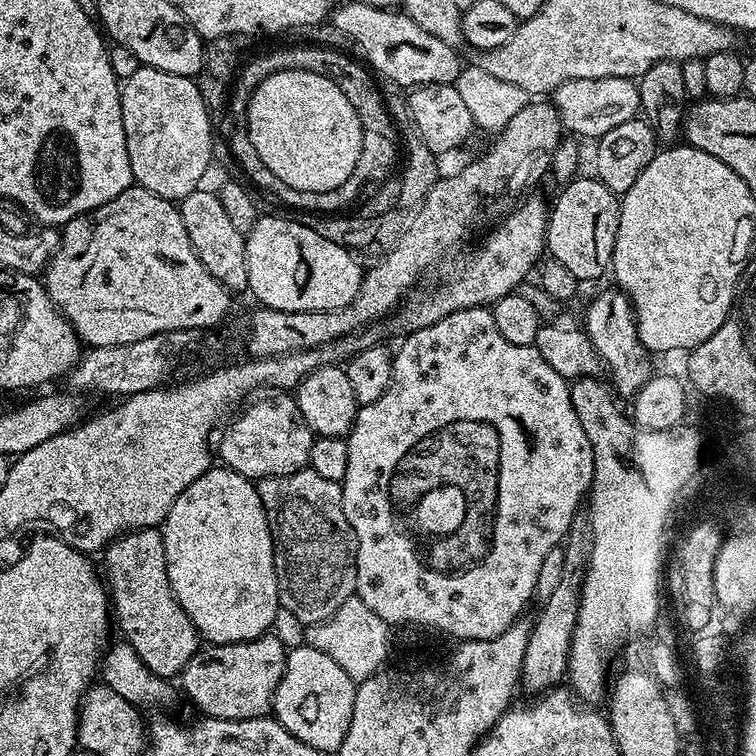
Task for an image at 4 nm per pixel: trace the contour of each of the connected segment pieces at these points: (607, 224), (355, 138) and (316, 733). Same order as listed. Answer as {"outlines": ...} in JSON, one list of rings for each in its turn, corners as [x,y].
{"outlines":[[[[573,178],[563,185],[560,197],[551,201],[548,214],[546,252],[551,259],[562,262],[577,282],[596,280],[612,267],[614,242],[618,234],[621,197],[601,180]]],[[[282,70],[278,74],[270,74],[270,78],[263,80],[252,91],[252,97],[248,100],[246,107],[248,109],[246,123],[250,134],[250,142],[254,142],[254,150],[258,154],[258,158],[262,162],[266,162],[266,167],[270,169],[270,174],[274,174],[282,182],[286,182],[286,186],[302,191],[330,191],[334,190],[335,187],[342,186],[354,173],[355,163],[358,162],[359,152],[362,150],[365,130],[358,118],[358,114],[354,110],[352,100],[346,98],[346,94],[342,94],[342,90],[338,90],[336,81],[330,78],[322,78],[322,74],[310,74],[306,70]]],[[[299,647],[288,652],[284,673],[272,699],[274,719],[290,730],[290,734],[306,742],[306,746],[314,746],[314,750],[322,750],[325,754],[335,754],[342,746],[342,738],[346,738],[346,730],[350,730],[357,681],[352,680],[334,658],[322,654],[322,650]]]]}

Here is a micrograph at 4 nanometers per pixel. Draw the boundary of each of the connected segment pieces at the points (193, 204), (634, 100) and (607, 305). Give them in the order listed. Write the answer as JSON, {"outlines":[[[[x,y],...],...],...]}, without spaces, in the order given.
{"outlines":[[[[215,191],[191,192],[178,207],[182,214],[182,226],[186,226],[186,234],[190,234],[190,246],[194,246],[194,254],[210,270],[210,274],[228,288],[229,293],[242,294],[248,292],[248,267],[246,266],[246,236],[239,232],[226,214],[219,195]]],[[[574,78],[574,82],[566,82],[556,88],[554,103],[565,133],[591,138],[604,136],[614,130],[614,126],[637,119],[642,112],[639,83],[626,78]]],[[[619,290],[598,293],[588,304],[588,313],[584,316],[582,328],[588,333],[590,342],[599,354],[606,372],[612,375],[610,384],[615,395],[625,398],[635,396],[637,390],[654,375],[654,368],[652,368],[653,357],[648,347],[642,342],[642,338],[638,338],[636,313],[633,312],[628,297]]]]}

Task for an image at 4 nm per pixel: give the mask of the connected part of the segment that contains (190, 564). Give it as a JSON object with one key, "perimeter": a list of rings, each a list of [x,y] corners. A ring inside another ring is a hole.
{"perimeter":[[[213,466],[204,472],[182,494],[178,494],[176,501],[170,506],[170,514],[164,519],[162,525],[164,534],[164,549],[166,550],[166,570],[168,571],[168,586],[175,594],[177,602],[186,610],[190,622],[196,631],[209,645],[237,644],[247,640],[256,640],[269,631],[271,624],[277,623],[276,611],[280,607],[278,598],[278,582],[276,581],[276,563],[274,562],[274,546],[272,545],[272,531],[266,518],[266,510],[262,506],[262,498],[258,498],[258,490],[253,481],[246,479],[232,468]]]}

